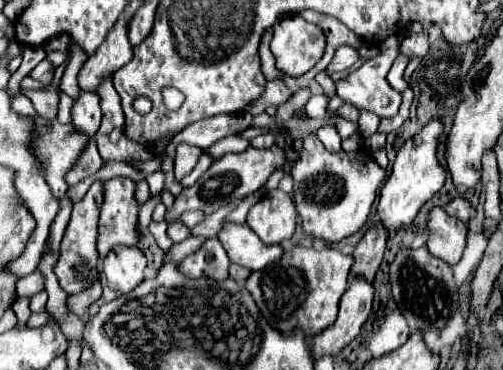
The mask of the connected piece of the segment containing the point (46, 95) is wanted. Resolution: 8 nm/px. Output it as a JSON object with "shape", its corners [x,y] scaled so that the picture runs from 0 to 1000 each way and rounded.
{"shape":[[[127,178],[111,184],[107,195],[107,222],[99,232],[91,232],[91,243],[44,243],[68,281],[68,292],[76,297],[76,308],[91,324],[103,324],[111,319],[111,297],[115,297],[115,227],[119,227],[119,211],[123,211],[123,195],[127,195]]]}

